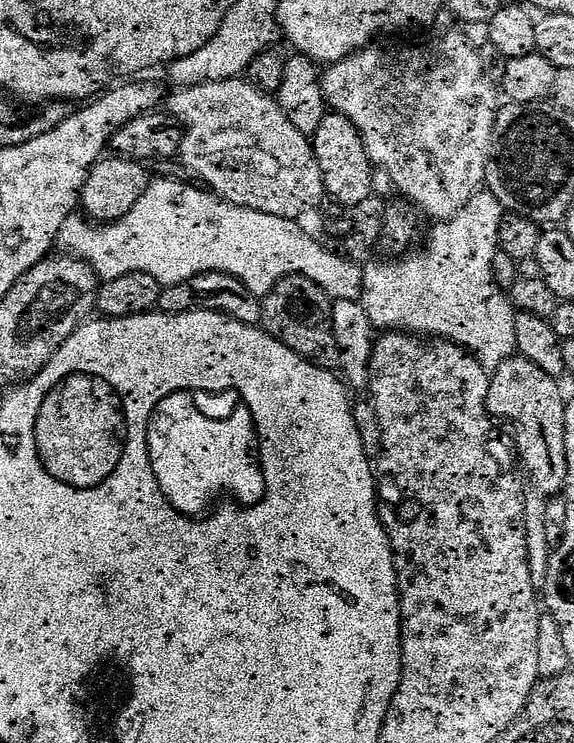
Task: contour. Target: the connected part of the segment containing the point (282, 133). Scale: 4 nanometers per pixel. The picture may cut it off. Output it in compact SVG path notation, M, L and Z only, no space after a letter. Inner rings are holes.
M244 78L202 80L189 85L189 88L178 89L173 96L171 93L166 105L172 111L171 119L182 126L178 159L193 177L201 176L213 193L231 204L241 204L275 216L300 218L320 199L325 199L324 176L312 153L309 137L296 129L269 93L260 91Z

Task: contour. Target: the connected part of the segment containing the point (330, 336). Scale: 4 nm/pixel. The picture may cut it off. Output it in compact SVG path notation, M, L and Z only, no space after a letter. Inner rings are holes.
M283 276L260 301L259 327L293 348L299 356L331 369L338 360L338 341L332 329L332 300L305 276Z

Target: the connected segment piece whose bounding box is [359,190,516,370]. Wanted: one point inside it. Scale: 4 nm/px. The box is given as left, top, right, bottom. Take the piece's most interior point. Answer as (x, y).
(448, 292)

